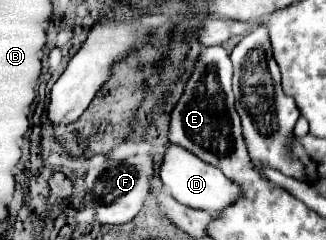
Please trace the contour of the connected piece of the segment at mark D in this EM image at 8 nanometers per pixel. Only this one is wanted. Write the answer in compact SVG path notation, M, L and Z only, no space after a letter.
M174 144L168 146L164 164L160 166L158 174L160 174L164 190L168 194L172 194L178 202L182 202L186 206L192 206L192 208L198 208L198 210L222 212L242 198L242 188L238 184L230 182L220 168L198 160L194 154L190 154L188 150L182 150Z

